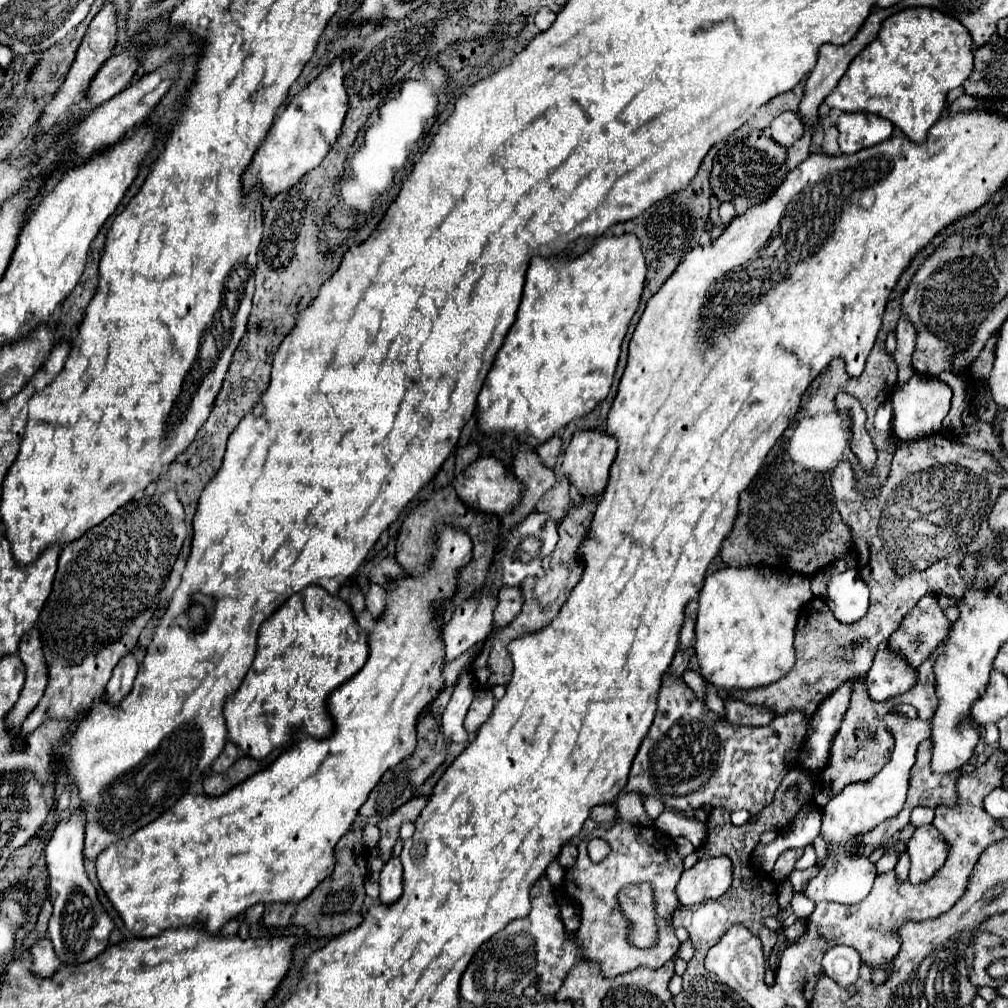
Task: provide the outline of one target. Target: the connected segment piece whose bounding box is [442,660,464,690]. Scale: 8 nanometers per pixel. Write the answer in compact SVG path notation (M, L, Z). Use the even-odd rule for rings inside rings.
M458 660L458 662L450 662L450 664L444 666L444 670L442 670L442 676L444 676L444 690L456 684L456 678L458 678L458 670L460 670L460 666L464 666L460 660Z

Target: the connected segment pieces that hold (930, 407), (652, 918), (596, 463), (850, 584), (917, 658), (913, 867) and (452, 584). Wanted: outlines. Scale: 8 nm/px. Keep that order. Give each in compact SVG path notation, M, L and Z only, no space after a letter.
M912 376L910 382L892 394L892 430L900 440L916 440L924 438L924 434L936 434L942 426L942 420L946 418L950 410L952 400L952 388L936 378L924 378L924 376Z
M630 884L618 894L624 916L632 922L630 942L640 948L654 948L658 942L656 902L652 884Z
M578 430L574 432L564 452L562 472L572 484L576 484L580 494L596 496L604 490L608 482L608 472L610 472L614 458L616 458L616 438L614 436L608 436L608 432L598 432L598 430Z
M846 570L828 582L826 604L840 622L856 622L868 612L870 590L856 570Z
M926 594L906 616L900 628L888 640L888 646L906 656L918 668L928 654L950 634L950 620L942 614L938 596Z
M920 826L914 830L908 840L908 856L910 856L910 874L908 878L914 884L926 882L936 870L944 864L948 854L948 844L940 836L934 826Z
M440 526L436 540L440 542L440 552L436 552L438 558L428 574L404 576L396 588L388 590L386 614L370 634L370 656L364 668L330 694L328 712L336 724L330 738L314 740L298 734L298 742L260 774L240 782L222 796L184 794L168 814L162 814L130 838L114 842L98 856L100 886L126 930L136 938L150 938L166 928L182 926L202 928L206 934L218 936L228 920L240 918L254 904L300 902L332 874L336 842L348 832L380 776L414 750L416 718L442 688L442 622L434 618L432 604L448 598L456 588L456 574L472 556L472 542L468 534L446 526Z

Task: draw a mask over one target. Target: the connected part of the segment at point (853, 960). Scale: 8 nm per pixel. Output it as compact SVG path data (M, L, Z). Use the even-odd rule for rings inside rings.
M834 946L822 960L826 976L830 976L842 988L850 988L858 980L860 956L850 946Z

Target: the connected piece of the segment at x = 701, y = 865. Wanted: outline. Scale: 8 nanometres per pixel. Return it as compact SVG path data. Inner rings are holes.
M728 856L702 858L682 872L676 886L680 904L690 906L710 898L720 898L732 884L732 862Z

